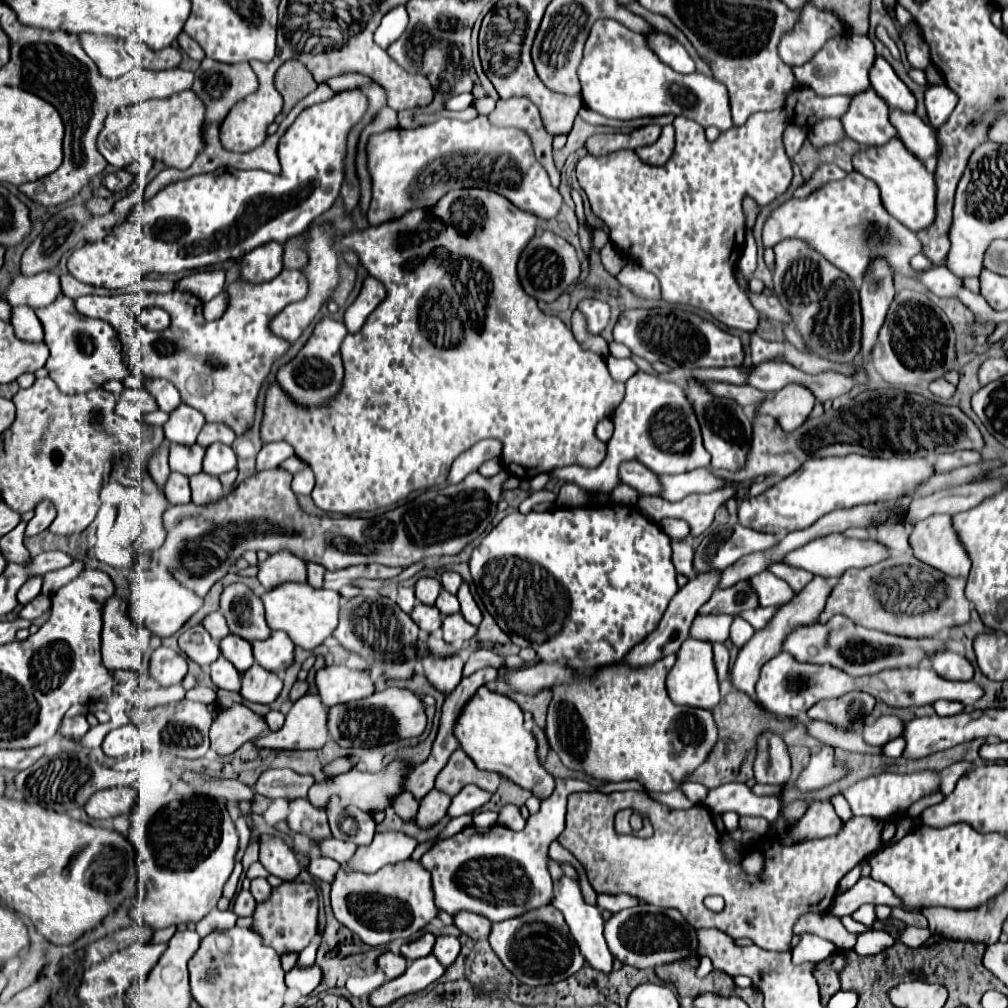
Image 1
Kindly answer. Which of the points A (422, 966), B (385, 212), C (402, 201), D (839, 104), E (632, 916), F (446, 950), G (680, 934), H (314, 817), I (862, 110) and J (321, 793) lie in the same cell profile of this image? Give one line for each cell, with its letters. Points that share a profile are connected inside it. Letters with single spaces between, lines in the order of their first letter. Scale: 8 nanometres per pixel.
A
B C
D
E G
F
H
I
J

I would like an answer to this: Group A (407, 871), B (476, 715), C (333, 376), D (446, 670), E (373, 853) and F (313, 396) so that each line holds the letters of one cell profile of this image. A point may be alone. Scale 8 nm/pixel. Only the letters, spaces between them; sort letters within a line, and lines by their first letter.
A
B
C F
D
E

